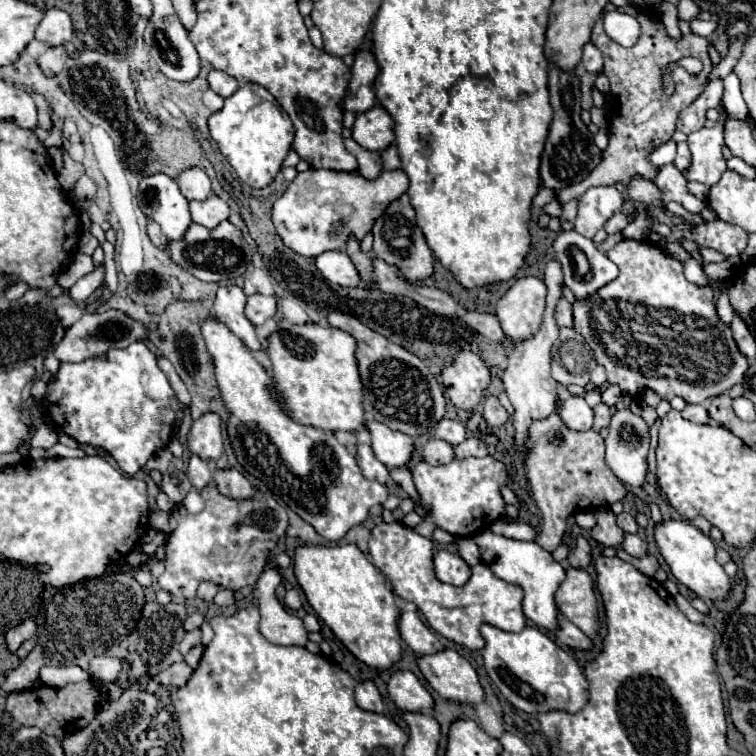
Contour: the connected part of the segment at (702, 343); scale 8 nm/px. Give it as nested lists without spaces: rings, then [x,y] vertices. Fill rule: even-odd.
[[[624,239],[606,255],[618,265],[620,275],[612,283],[600,287],[596,295],[576,299],[572,311],[574,331],[584,335],[596,355],[596,363],[606,369],[610,385],[618,385],[622,393],[630,395],[640,395],[644,387],[648,387],[666,401],[678,395],[686,403],[704,403],[706,399],[716,397],[742,381],[748,361],[738,351],[730,327],[724,325],[716,313],[712,303],[712,287],[698,287],[686,281],[682,263],[670,259],[660,247],[654,247],[648,241]]]

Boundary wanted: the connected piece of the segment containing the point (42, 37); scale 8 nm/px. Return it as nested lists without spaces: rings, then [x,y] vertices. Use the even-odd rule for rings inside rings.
[[[50,9],[36,29],[36,39],[48,47],[60,47],[72,39],[72,21],[68,13]]]

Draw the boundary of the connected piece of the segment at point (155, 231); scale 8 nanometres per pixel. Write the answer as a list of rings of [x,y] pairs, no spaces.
[[[148,219],[148,225],[146,225],[146,229],[148,229],[148,237],[150,237],[150,241],[152,241],[156,247],[160,247],[160,249],[166,249],[166,245],[168,245],[168,239],[162,235],[162,231],[160,231],[160,225],[158,225],[156,221]]]

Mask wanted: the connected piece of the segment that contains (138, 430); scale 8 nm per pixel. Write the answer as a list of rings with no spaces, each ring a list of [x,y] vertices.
[[[140,341],[124,349],[108,349],[100,357],[86,359],[82,363],[60,363],[60,369],[52,375],[46,387],[48,411],[52,415],[58,433],[74,437],[82,445],[98,445],[108,451],[126,475],[136,475],[146,461],[170,441],[176,413],[186,409],[170,387],[166,375],[156,363],[156,355]]]

